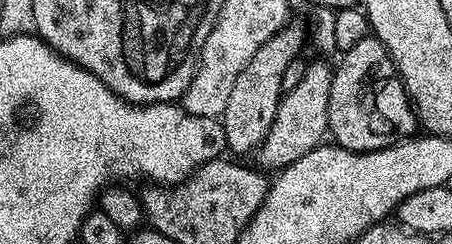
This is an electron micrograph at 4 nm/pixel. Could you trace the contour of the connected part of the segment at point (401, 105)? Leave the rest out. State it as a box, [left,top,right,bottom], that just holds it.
[328,34,420,151]

